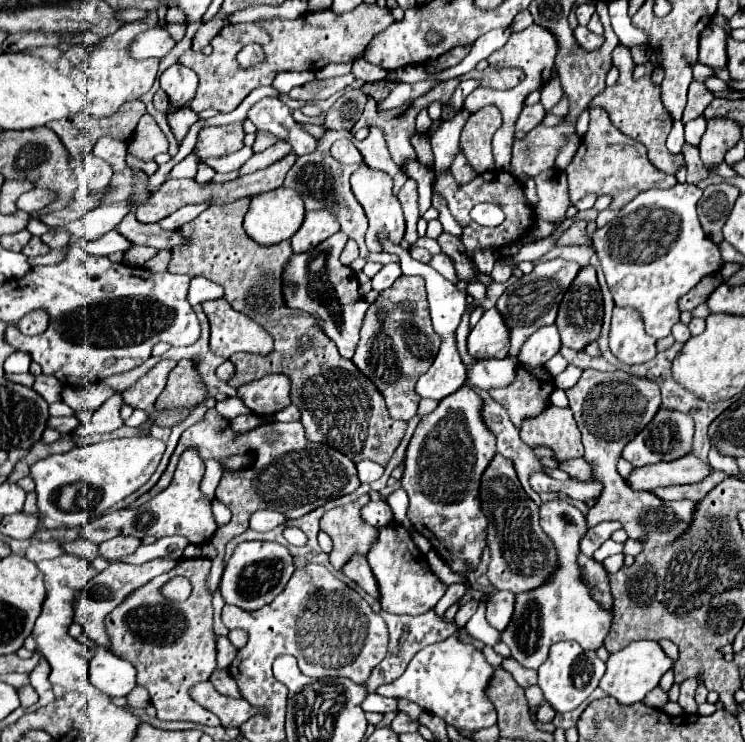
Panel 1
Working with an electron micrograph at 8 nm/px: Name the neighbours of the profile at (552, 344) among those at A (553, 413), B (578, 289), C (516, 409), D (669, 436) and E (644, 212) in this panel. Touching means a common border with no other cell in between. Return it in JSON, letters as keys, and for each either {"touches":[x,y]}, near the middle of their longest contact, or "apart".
{"A":"apart","B":{"touches":[558,333]},"C":{"touches":[527,365]},"D":"apart","E":"apart"}

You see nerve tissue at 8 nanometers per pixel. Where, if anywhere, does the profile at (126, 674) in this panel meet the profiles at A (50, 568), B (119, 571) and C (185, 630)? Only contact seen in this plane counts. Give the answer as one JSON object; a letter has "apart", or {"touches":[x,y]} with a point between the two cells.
{"A":{"touches":[89,663]},"B":{"touches":[96,643]},"C":{"touches":[128,661]}}

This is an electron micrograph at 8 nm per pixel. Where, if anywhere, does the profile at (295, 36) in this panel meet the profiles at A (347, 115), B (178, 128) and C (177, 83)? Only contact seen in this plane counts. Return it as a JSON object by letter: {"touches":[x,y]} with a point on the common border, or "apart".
{"A":"apart","B":{"touches":[192,109]},"C":{"touches":[196,77]}}

